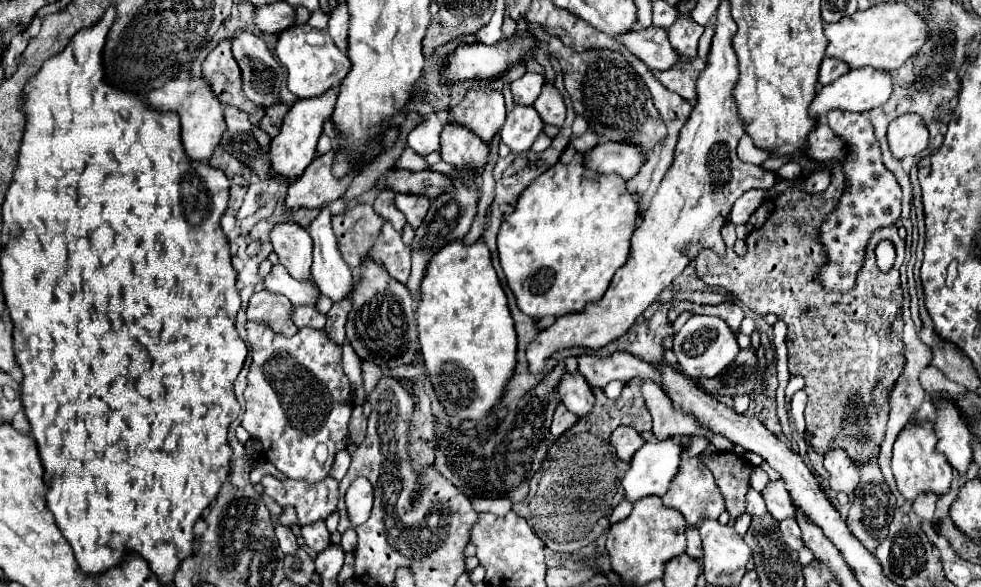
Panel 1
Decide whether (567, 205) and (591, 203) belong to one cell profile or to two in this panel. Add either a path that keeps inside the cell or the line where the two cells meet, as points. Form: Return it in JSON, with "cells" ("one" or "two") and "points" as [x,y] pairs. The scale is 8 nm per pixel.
{"cells":"one","points":[[579,205]]}

